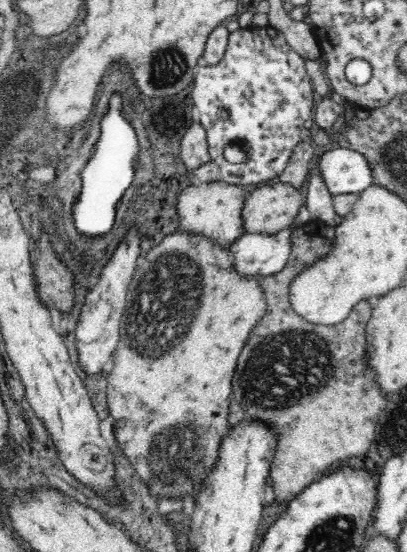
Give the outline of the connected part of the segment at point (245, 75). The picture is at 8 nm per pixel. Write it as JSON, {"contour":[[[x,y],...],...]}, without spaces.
{"contour":[[[270,24],[230,32],[223,58],[215,66],[197,68],[192,97],[206,130],[210,159],[220,168],[220,180],[242,187],[267,182],[285,170],[293,149],[302,142],[301,132],[307,119],[313,117],[315,106],[305,59],[289,46],[283,33]]]}

